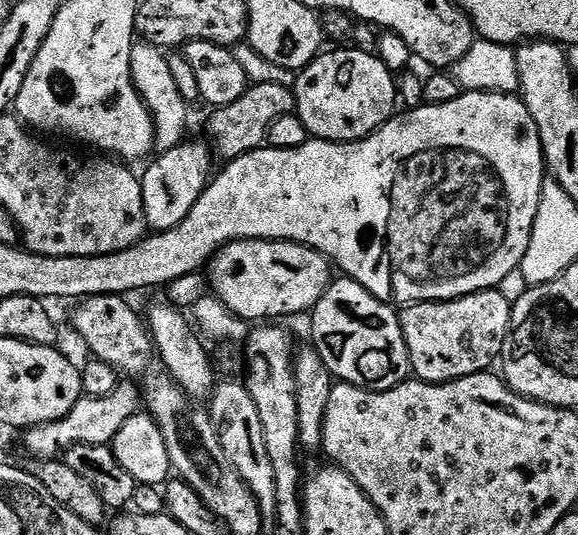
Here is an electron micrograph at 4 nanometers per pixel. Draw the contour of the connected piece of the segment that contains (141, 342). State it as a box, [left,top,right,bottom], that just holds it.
[73,295,155,377]

